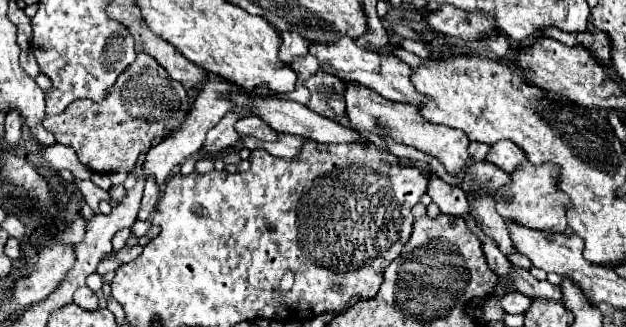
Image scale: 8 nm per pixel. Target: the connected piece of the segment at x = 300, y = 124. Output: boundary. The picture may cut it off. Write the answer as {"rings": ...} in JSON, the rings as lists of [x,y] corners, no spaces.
{"rings":[[[234,91],[232,93],[232,99],[236,103],[236,107],[244,107],[244,109],[250,109],[254,111],[258,117],[262,117],[272,129],[280,131],[280,133],[292,133],[292,135],[302,135],[302,137],[308,137],[316,143],[362,143],[362,145],[370,145],[370,141],[360,135],[358,131],[350,129],[350,127],[342,127],[340,123],[332,121],[332,119],[326,119],[314,111],[310,111],[306,105],[300,105],[296,101],[290,101],[286,99],[284,95],[276,95],[276,97],[266,97],[266,99],[248,99],[246,93],[242,91]]]}

